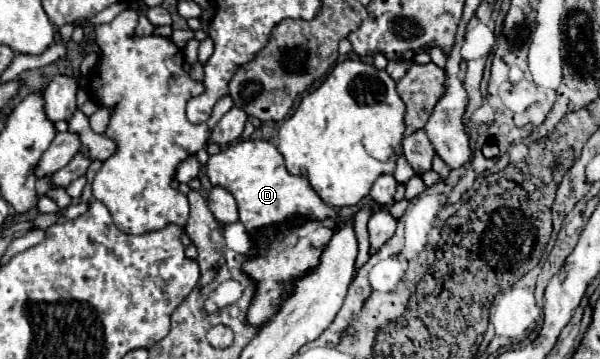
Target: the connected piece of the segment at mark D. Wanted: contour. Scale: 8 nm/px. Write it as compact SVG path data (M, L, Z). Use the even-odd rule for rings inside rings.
M246 140L246 142L238 142L234 146L228 146L222 152L210 156L206 170L208 170L208 178L214 186L224 186L232 192L232 196L238 202L240 220L246 226L246 230L252 234L254 246L258 248L258 254L250 256L248 262L244 262L242 270L256 282L256 296L248 310L248 322L252 326L262 326L268 322L268 318L272 314L278 312L278 302L282 300L282 296L286 296L292 290L294 278L306 274L310 268L314 268L318 264L318 258L320 258L326 242L330 240L330 236L336 230L338 214L334 212L334 208L330 208L328 204L322 202L322 198L310 188L310 184L304 176L288 174L282 154L278 152L276 146L272 146L266 140Z

